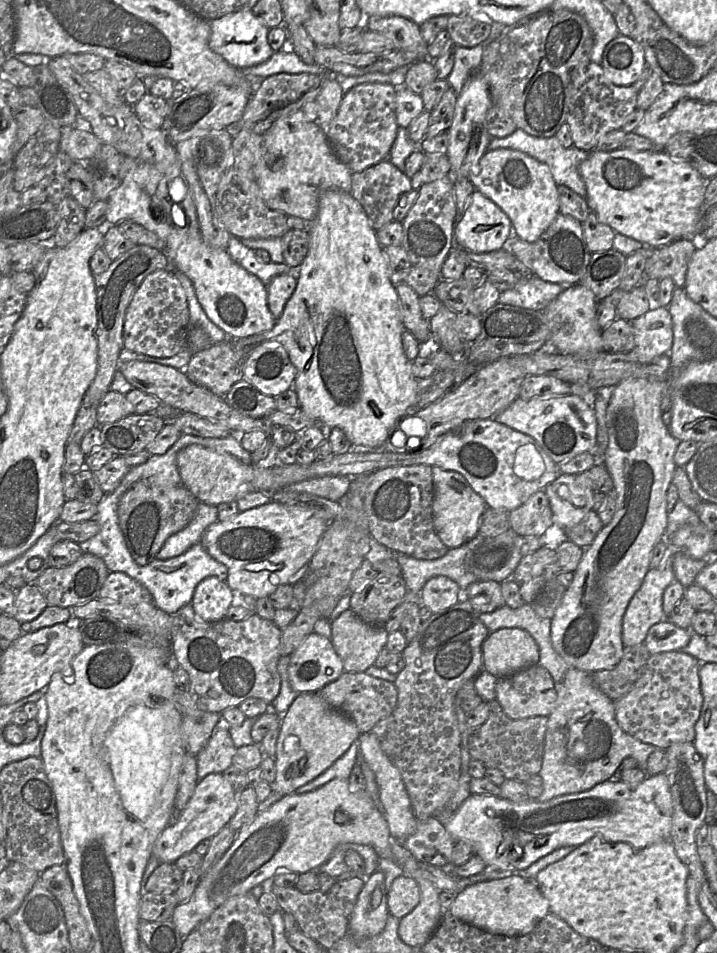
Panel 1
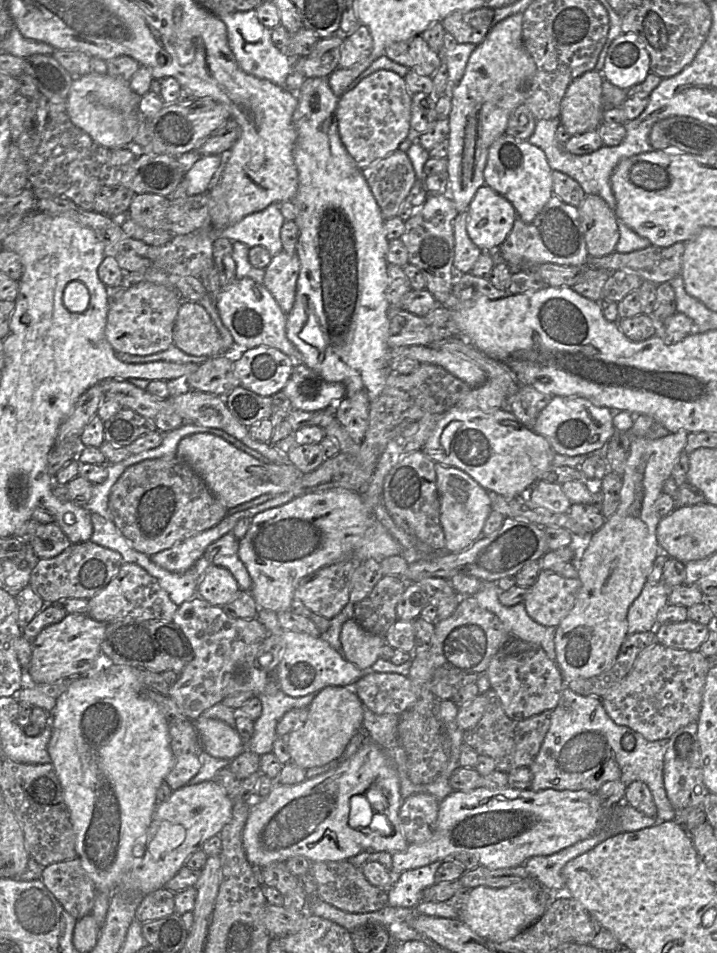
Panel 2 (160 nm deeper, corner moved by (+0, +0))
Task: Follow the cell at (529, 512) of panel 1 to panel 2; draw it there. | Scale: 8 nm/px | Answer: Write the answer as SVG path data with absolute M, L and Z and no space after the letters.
M538 481L527 492L528 501L553 513L566 513L573 504L562 490L562 485L547 481Z

